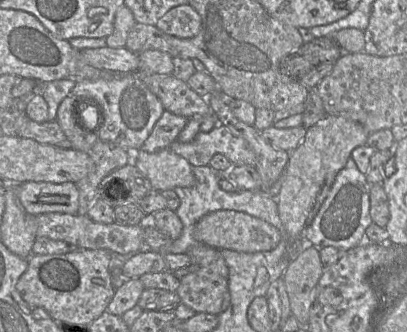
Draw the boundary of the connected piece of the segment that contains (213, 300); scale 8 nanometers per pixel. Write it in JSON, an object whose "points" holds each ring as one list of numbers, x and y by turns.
{"points":[[196,243,186,254,190,257,191,264,197,265,197,269,180,279,176,294,181,303,196,313,221,314,229,307,231,298,228,287,228,266,220,250,203,243]]}

